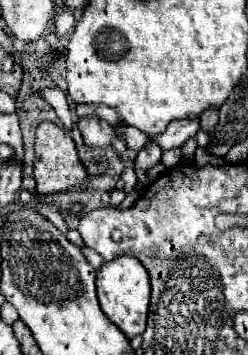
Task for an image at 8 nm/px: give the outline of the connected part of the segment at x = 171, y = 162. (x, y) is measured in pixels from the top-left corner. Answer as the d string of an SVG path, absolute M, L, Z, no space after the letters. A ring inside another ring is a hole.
M178 148L169 151L163 151L161 162L167 167L167 169L172 169L176 167L182 160L181 149Z

